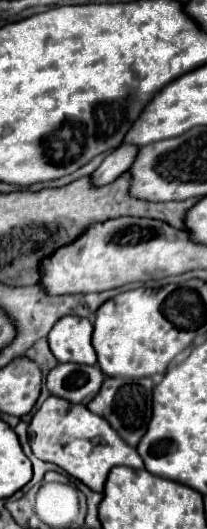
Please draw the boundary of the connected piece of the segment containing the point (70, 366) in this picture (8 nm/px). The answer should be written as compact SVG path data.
M58 363L46 377L52 395L62 397L70 403L90 403L100 391L104 375L98 365L80 363Z

